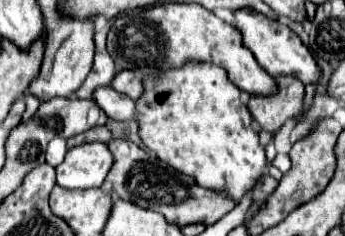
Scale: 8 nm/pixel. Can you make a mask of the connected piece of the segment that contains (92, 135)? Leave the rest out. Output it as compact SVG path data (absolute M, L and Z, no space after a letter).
M107 125L93 127L91 131L85 131L85 133L77 135L77 137L73 137L73 139L69 139L67 143L69 143L69 147L73 147L73 145L81 145L81 143L85 143L85 141L99 141L99 143L109 143L109 141L111 141L111 131L109 131L109 127L107 127Z

